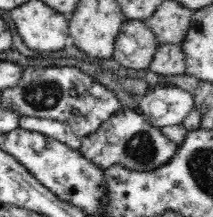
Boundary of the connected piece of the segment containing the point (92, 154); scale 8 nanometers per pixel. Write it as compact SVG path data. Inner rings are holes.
M120 110L102 122L94 132L80 137L79 151L88 160L104 170L112 164L122 163L126 168L146 172L166 164L176 154L178 145L168 139L141 111Z

